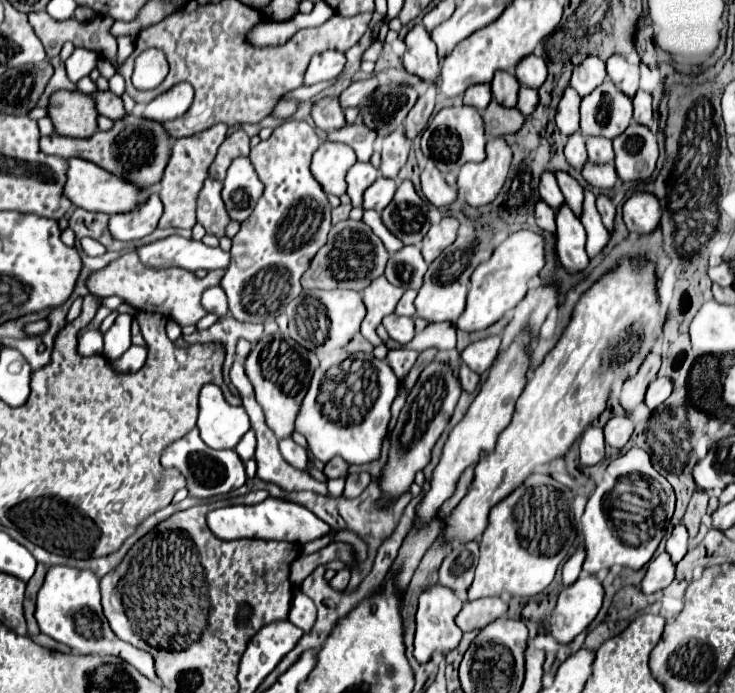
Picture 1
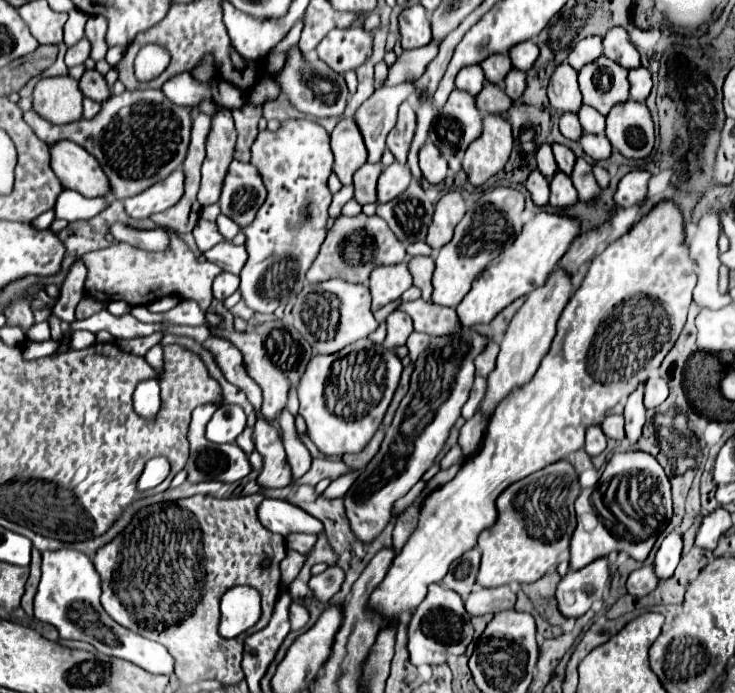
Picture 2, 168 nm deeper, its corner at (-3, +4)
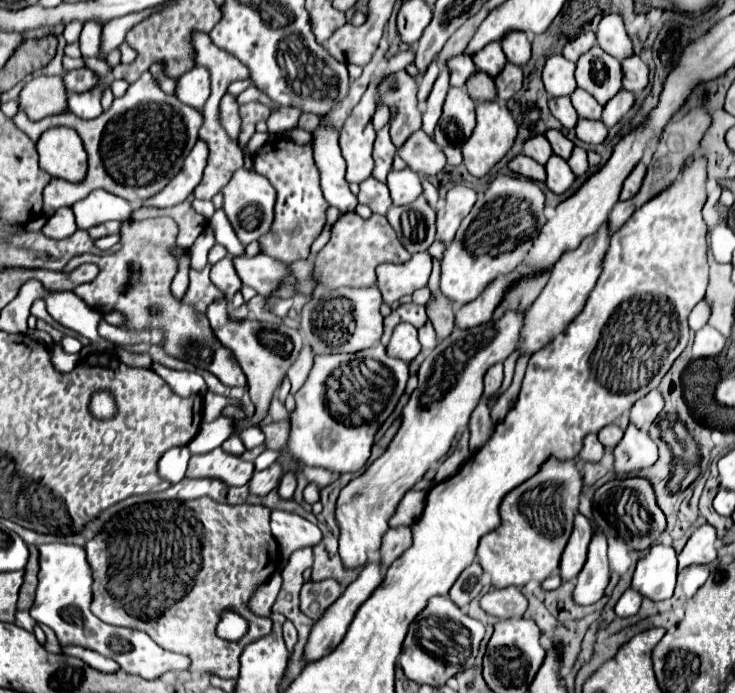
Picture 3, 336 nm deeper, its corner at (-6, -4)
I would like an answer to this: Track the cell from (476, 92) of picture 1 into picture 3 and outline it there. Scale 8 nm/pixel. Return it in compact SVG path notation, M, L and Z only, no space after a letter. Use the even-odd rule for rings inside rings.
M466 53L450 57L446 61L446 67L450 69L450 85L456 85L456 87L464 87L464 81L474 73L472 57Z

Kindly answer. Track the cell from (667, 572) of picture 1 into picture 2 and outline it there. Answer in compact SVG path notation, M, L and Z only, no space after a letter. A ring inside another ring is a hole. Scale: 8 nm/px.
M645 565L637 571L633 571L627 579L627 591L635 597L645 597L659 585L659 577L655 573L653 565Z

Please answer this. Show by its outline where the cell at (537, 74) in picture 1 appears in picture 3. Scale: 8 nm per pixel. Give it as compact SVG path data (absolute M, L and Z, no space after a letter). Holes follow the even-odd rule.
M510 31L502 39L502 49L514 65L524 65L530 59L530 41L524 31Z

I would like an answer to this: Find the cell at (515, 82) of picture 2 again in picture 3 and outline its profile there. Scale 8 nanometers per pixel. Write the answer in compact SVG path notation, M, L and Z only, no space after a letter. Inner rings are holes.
M506 63L504 69L494 77L496 81L496 99L498 101L508 101L516 91L522 87L522 67L514 63Z

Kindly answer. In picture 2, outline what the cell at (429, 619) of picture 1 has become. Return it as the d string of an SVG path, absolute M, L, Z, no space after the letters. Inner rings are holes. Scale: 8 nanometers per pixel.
M433 583L427 597L413 611L409 621L409 659L413 665L441 665L449 655L461 655L473 639L471 617L463 607L463 599L451 589Z

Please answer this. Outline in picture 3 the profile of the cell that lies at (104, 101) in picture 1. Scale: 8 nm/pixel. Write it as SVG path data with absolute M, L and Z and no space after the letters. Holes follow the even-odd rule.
M80 67L80 69L72 69L64 73L64 85L68 93L78 93L84 89L92 89L92 85L96 85L96 75L94 71Z

